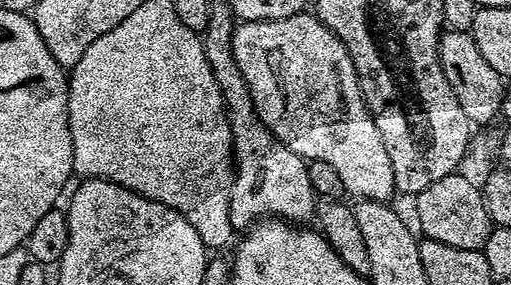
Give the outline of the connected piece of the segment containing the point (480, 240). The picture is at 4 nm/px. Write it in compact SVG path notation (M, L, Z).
M461 172L443 176L443 180L435 180L431 188L423 188L415 196L417 202L417 222L421 225L420 233L431 240L439 240L439 244L451 244L451 248L467 248L481 250L490 241L494 224L489 219L485 207L485 195L482 187L477 186Z

